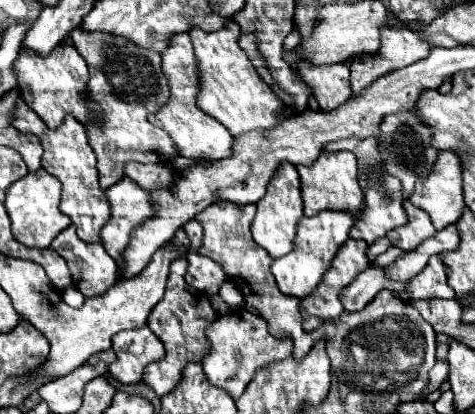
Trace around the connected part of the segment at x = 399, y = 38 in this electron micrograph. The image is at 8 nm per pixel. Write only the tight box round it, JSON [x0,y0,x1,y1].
[350,16,430,99]

